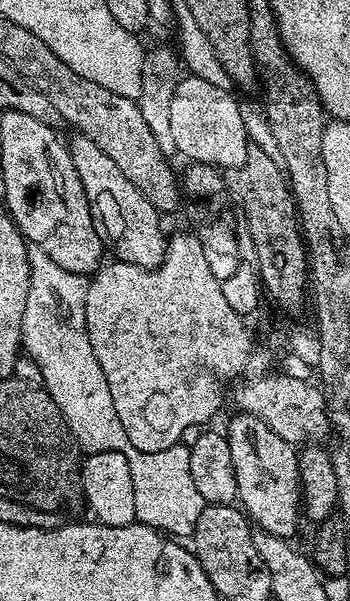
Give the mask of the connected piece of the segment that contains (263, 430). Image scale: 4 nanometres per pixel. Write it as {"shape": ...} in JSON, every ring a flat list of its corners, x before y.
{"shape":[[239,411,235,415,231,426,225,429,225,436,233,455,233,471,237,475,238,504,258,528,264,529,269,535,291,539,299,525,299,517,301,521,301,486,296,446,275,434,253,414]]}

